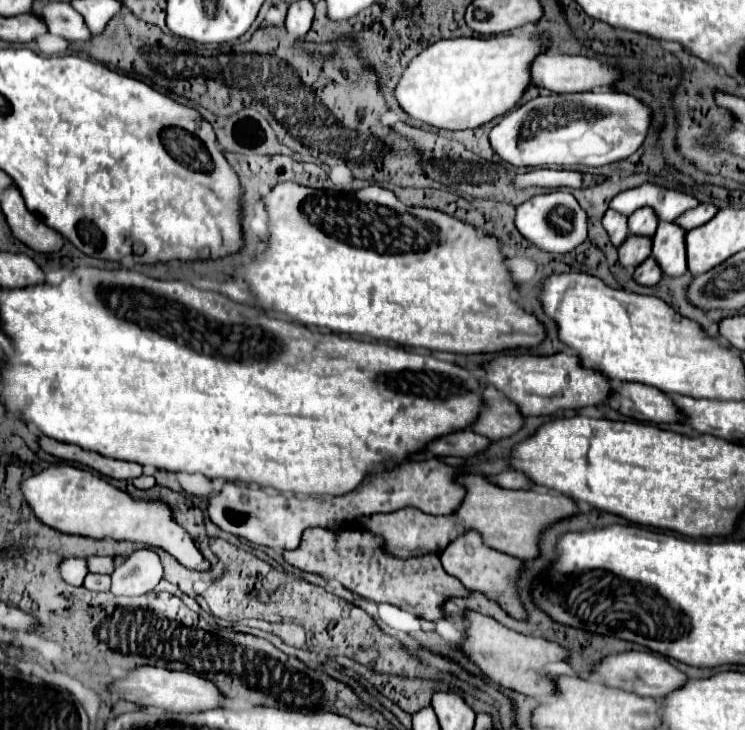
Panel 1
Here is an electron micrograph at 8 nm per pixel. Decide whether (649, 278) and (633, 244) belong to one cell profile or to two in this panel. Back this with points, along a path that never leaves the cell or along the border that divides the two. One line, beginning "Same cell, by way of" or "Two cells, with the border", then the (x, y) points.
Two cells, with the border (632, 270), (640, 266), (640, 264), (644, 262), (646, 258), (649, 258), (651, 255)

